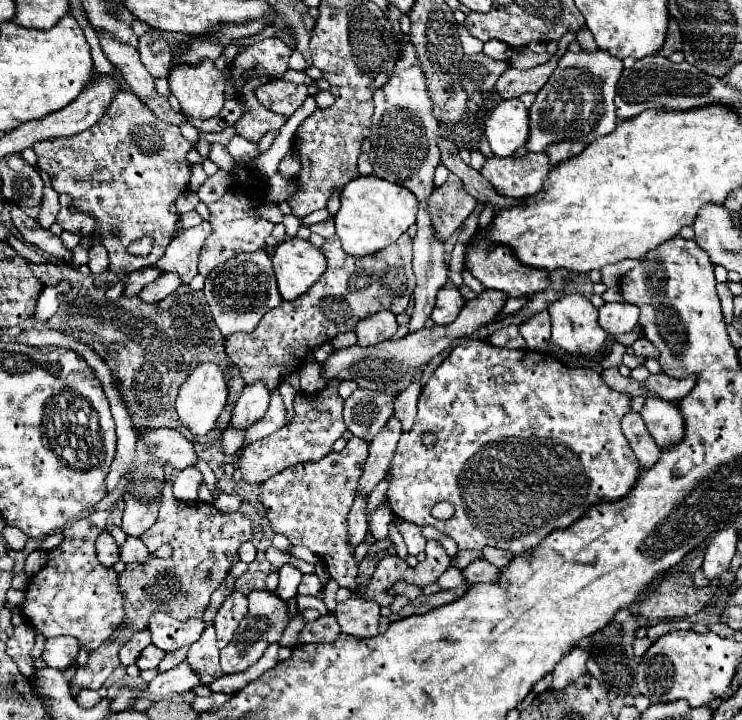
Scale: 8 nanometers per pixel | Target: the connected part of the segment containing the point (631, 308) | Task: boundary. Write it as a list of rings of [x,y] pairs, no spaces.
[[[610,302],[600,308],[598,324],[610,334],[618,336],[630,332],[638,322],[638,308],[628,302]]]

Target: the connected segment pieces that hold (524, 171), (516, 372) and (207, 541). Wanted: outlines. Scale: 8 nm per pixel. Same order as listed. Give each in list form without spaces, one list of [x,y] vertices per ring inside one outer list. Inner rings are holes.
[[[546,152],[524,154],[520,158],[488,158],[482,166],[482,176],[492,182],[492,186],[514,198],[526,198],[542,190],[544,180],[550,174],[550,164]]]
[[[468,338],[464,340],[464,344],[456,346],[450,356],[432,372],[432,376],[428,378],[428,382],[422,386],[420,398],[418,398],[418,414],[414,420],[412,430],[402,432],[396,454],[392,458],[390,464],[390,472],[392,472],[392,484],[388,486],[386,492],[386,502],[392,508],[394,516],[398,516],[400,520],[408,520],[416,526],[432,526],[436,530],[440,530],[442,534],[450,536],[458,548],[474,548],[474,550],[482,550],[484,546],[494,546],[500,550],[506,550],[510,554],[522,554],[530,548],[534,548],[542,538],[546,538],[552,530],[556,528],[566,528],[572,522],[576,522],[592,504],[602,502],[602,500],[620,500],[624,498],[632,484],[638,478],[638,460],[626,440],[626,436],[622,434],[620,428],[620,420],[624,414],[628,414],[630,410],[630,398],[628,394],[620,394],[610,390],[598,372],[594,372],[592,368],[568,368],[564,366],[558,358],[550,356],[548,352],[536,352],[536,350],[510,350],[510,348],[496,348],[486,344],[484,340],[474,340]],[[432,432],[436,436],[436,444],[434,446],[426,446],[422,442],[422,434]],[[438,502],[450,502],[454,504],[456,512],[450,520],[436,520],[430,510],[434,504]]]
[[[168,482],[164,486],[156,524],[140,538],[146,546],[150,546],[150,550],[158,550],[160,546],[168,544],[172,548],[172,556],[154,558],[146,564],[126,564],[126,570],[118,574],[120,592],[124,596],[124,610],[128,610],[128,624],[116,628],[118,636],[108,638],[106,644],[100,644],[100,648],[92,650],[88,664],[76,670],[70,682],[72,696],[76,696],[76,692],[82,688],[98,690],[104,684],[114,668],[120,666],[120,644],[128,640],[134,632],[148,626],[148,616],[152,614],[152,610],[164,610],[164,606],[172,606],[172,616],[178,620],[202,616],[204,608],[210,604],[210,594],[220,586],[232,564],[238,560],[238,546],[252,538],[252,522],[240,512],[222,514],[212,504],[176,500],[172,494],[172,484]]]

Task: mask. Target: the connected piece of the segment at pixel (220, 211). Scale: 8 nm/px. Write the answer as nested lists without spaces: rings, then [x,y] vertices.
[[[228,192],[222,200],[208,206],[210,208],[212,234],[206,238],[206,242],[202,246],[202,252],[200,252],[200,264],[198,264],[200,274],[206,276],[218,264],[222,264],[224,260],[228,260],[228,258],[232,258],[240,252],[252,252],[252,250],[264,248],[266,238],[274,230],[274,224],[264,220],[264,218],[256,218],[256,204],[258,204],[258,200],[250,200],[248,196]]]

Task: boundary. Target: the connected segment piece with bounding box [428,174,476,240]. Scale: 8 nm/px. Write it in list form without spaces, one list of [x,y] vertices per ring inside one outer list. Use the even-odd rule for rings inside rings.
[[[450,174],[448,180],[432,192],[428,206],[438,236],[446,240],[472,214],[472,210],[476,208],[476,200],[464,190],[460,178],[456,174]],[[434,206],[442,216],[434,216]]]

